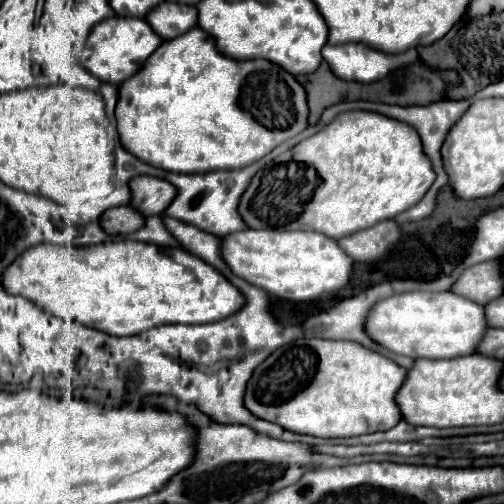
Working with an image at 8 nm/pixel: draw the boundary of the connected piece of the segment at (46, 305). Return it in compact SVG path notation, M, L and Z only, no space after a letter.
M108 240L94 246L54 246L36 244L24 250L2 274L8 294L18 294L34 302L44 312L66 322L104 330L110 336L132 336L160 324L208 324L234 314L244 304L244 296L216 268L188 254L182 248L160 248L134 240Z

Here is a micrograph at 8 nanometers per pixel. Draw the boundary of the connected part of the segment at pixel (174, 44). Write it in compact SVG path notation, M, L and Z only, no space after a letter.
M192 28L190 32L186 32L174 40L164 40L156 48L156 52L146 60L142 70L138 70L130 80L126 80L120 86L120 96L118 96L118 104L116 104L116 122L118 122L118 134L120 134L120 142L122 142L124 150L134 154L136 158L140 158L156 168L164 168L168 172L212 172L212 170L244 168L244 166L260 160L262 156L266 156L278 144L300 134L308 126L308 104L306 104L304 88L284 68L280 68L268 60L232 60L232 58L226 58L216 50L214 38L210 34L202 32L202 28Z

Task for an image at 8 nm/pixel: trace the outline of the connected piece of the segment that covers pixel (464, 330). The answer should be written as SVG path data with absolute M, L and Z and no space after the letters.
M402 292L388 296L380 302L376 302L364 322L364 332L380 346L394 354L410 356L410 358L454 358L454 356L466 356L474 352L474 344L482 338L482 332L486 332L486 320L484 320L484 308L472 300L466 300L454 292Z

